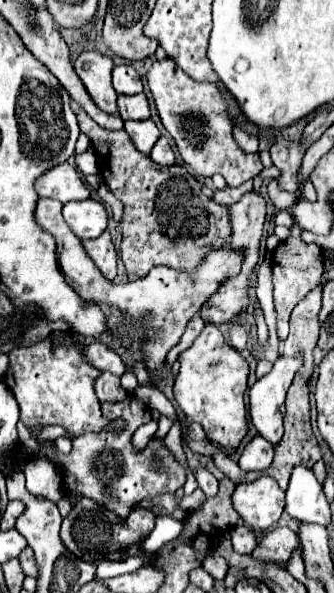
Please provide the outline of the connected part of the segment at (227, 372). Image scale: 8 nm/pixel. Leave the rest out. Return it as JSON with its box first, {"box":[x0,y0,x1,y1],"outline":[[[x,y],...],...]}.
{"box":[173,325,249,455],"outline":[[[205,325],[197,339],[191,343],[191,347],[187,347],[179,355],[179,363],[181,369],[173,385],[177,407],[203,427],[211,443],[221,445],[231,455],[247,433],[243,401],[249,377],[247,361],[223,339],[223,333],[217,327]]]}

